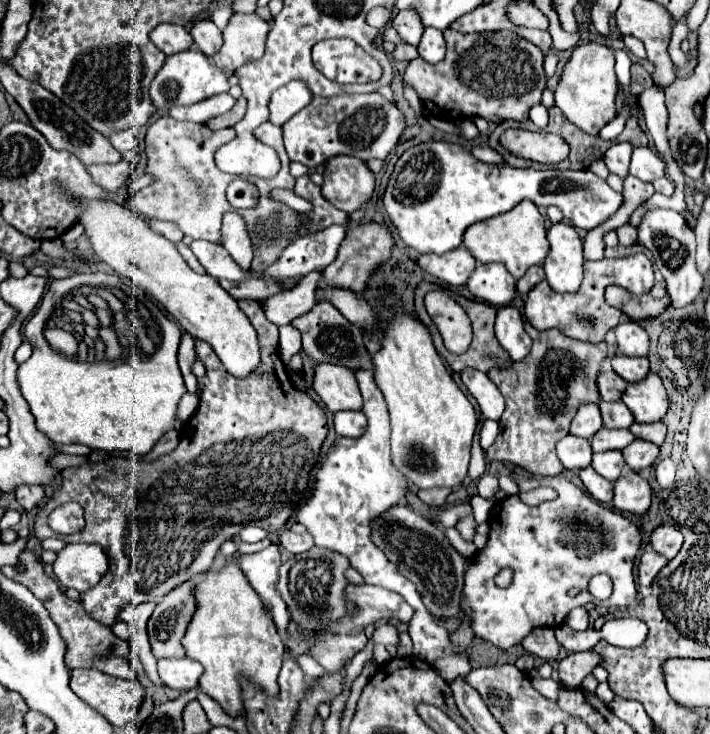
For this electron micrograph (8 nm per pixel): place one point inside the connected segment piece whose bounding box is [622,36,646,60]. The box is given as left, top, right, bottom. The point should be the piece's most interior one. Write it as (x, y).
(632, 44)

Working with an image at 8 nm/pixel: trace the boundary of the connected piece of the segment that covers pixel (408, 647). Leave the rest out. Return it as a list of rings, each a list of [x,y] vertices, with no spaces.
[[[402,632],[400,634],[400,640],[398,640],[398,658],[404,658],[404,656],[412,656],[412,640],[410,640],[410,634],[408,632]]]

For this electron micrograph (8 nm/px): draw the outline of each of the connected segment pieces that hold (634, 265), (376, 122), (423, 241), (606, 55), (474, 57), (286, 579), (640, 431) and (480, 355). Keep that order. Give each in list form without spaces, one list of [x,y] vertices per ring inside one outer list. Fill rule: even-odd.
[[[638,252],[632,256],[624,256],[624,258],[604,258],[596,262],[584,262],[584,280],[578,292],[558,294],[548,286],[546,280],[542,280],[540,284],[536,284],[536,288],[528,292],[526,306],[524,306],[526,320],[538,330],[558,328],[570,338],[598,344],[604,340],[604,334],[620,322],[620,316],[622,316],[618,308],[608,306],[604,300],[604,288],[608,284],[620,284],[634,294],[648,292],[654,284],[654,270],[652,270],[650,258]]]
[[[340,94],[332,98],[312,96],[312,104],[302,108],[284,126],[284,146],[290,160],[300,162],[308,168],[324,164],[336,154],[356,156],[360,160],[380,158],[384,160],[396,146],[400,134],[406,128],[406,116],[396,108],[394,102],[382,94]]]
[[[422,142],[412,148],[408,148],[396,162],[394,172],[388,180],[386,192],[384,192],[384,208],[398,230],[398,236],[402,242],[410,248],[414,248],[420,254],[434,252],[444,254],[452,248],[458,248],[462,244],[464,230],[480,220],[504,214],[512,210],[516,204],[520,204],[524,198],[532,200],[536,206],[558,206],[564,214],[564,218],[582,230],[592,230],[600,224],[604,224],[622,204],[622,194],[614,192],[608,184],[604,184],[602,178],[592,174],[590,170],[534,170],[534,168],[512,168],[512,166],[496,166],[496,164],[484,164],[472,156],[470,150],[466,150],[462,144],[450,144],[450,142]]]
[[[590,42],[576,46],[554,92],[554,102],[562,110],[562,114],[588,134],[598,134],[600,128],[616,114],[618,82],[614,74],[614,60],[614,50],[604,44]]]
[[[446,28],[446,58],[438,64],[428,64],[420,58],[412,60],[404,72],[404,82],[412,86],[426,110],[428,116],[440,118],[440,120],[460,120],[462,116],[482,116],[490,122],[502,122],[502,120],[526,120],[528,110],[536,104],[540,104],[542,90],[546,88],[546,76],[544,76],[544,56],[540,48],[534,44],[518,38],[512,32],[500,30],[500,32],[480,32],[480,34],[460,34],[456,30]]]
[[[312,546],[308,552],[302,552],[300,556],[292,556],[280,566],[278,592],[288,606],[290,620],[296,622],[298,632],[304,640],[316,642],[318,636],[328,634],[334,622],[338,622],[342,616],[352,612],[352,604],[348,604],[348,600],[344,598],[344,590],[348,586],[344,572],[348,568],[350,564],[346,556],[316,546]]]
[[[634,422],[630,426],[630,432],[640,440],[648,440],[648,442],[660,446],[666,436],[666,426],[662,422],[654,422],[654,424],[636,424]]]
[[[454,294],[456,302],[466,310],[466,314],[470,316],[472,320],[472,328],[474,328],[474,340],[470,344],[470,348],[464,352],[464,354],[452,354],[446,350],[444,342],[442,342],[442,336],[438,330],[430,330],[432,336],[434,336],[434,344],[436,344],[436,350],[438,354],[452,366],[454,372],[462,372],[464,368],[476,368],[476,370],[482,370],[482,372],[488,372],[490,368],[498,366],[498,368],[506,368],[506,366],[512,366],[512,358],[508,358],[508,354],[504,352],[504,348],[500,348],[496,336],[494,336],[494,318],[496,318],[496,308],[492,304],[484,304],[484,302],[478,302],[478,300],[470,300],[470,298],[464,298],[460,294]]]

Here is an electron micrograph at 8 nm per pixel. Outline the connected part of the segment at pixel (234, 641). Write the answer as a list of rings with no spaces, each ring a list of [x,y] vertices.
[[[228,564],[218,572],[206,572],[196,584],[196,614],[188,624],[182,646],[186,656],[204,666],[200,690],[214,698],[222,710],[236,718],[244,714],[244,700],[240,692],[240,676],[264,688],[268,696],[278,692],[278,674],[284,659],[284,642],[276,632],[272,618],[264,610],[264,602],[248,584],[246,576],[236,564]]]

